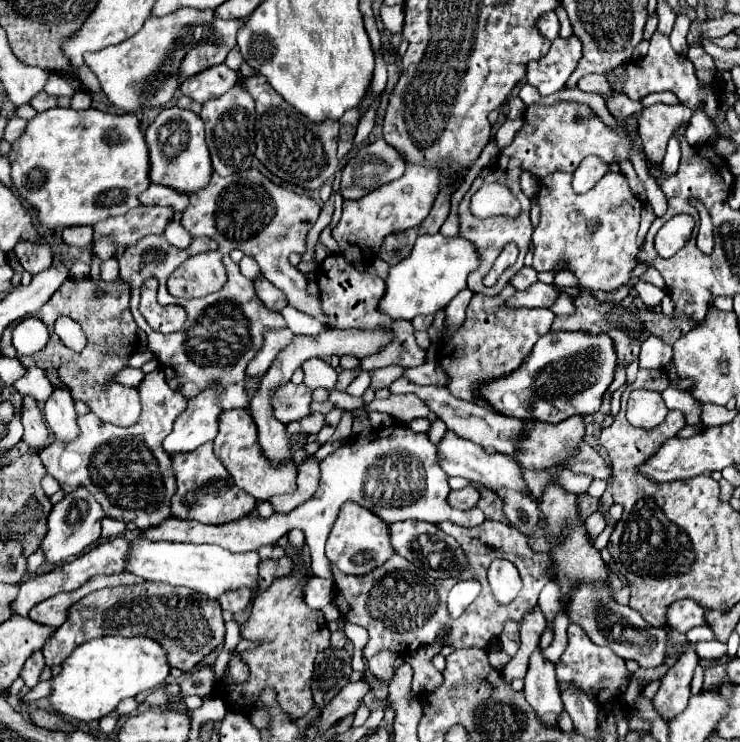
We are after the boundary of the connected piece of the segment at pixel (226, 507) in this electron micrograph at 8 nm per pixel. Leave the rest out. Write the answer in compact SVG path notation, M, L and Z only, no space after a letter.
M203 443L193 453L175 455L171 459L177 477L177 493L171 501L173 517L193 519L207 525L221 525L227 521L241 519L253 511L255 499L249 497L243 489L237 489L237 485L233 485L229 471L213 453L213 443Z

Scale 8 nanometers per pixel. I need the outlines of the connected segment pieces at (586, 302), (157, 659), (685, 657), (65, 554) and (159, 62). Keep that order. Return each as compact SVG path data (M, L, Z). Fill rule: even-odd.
M583 291L573 297L573 305L575 305L575 313L571 315L561 315L553 319L551 331L583 331L583 333L593 333L593 335L609 335L613 345L615 345L615 353L617 353L617 367L627 367L629 363L633 363L639 355L641 343L649 337L655 335L659 337L663 343L673 345L683 331L689 331L689 327L681 329L681 323L685 323L687 319L677 317L677 319L669 319L663 313L651 313L645 309L639 309L633 301L627 301L627 297L623 301L597 301L589 291Z
M99 637L77 647L61 665L61 673L51 681L49 709L77 723L99 721L111 713L125 697L135 697L155 689L169 675L167 657L159 643L147 637Z
M687 649L679 657L679 661L669 669L669 673L661 679L661 687L653 697L653 707L665 721L671 721L677 713L681 713L687 707L691 695L689 683L697 667L697 661L697 653L693 649Z
M77 489L59 501L51 515L49 515L49 533L41 543L41 549L45 553L45 559L49 563L61 563L69 557L81 555L91 543L95 543L101 537L101 519L105 517L101 505L95 501L95 497L87 489Z
M179 9L165 17L149 17L143 29L125 39L121 45L113 45L97 53L85 53L85 65L97 75L105 97L119 109L127 113L159 109L165 107L179 89L179 65L185 59L185 53L203 43L223 43L235 49L235 35L243 23L243 19L215 19L209 9Z

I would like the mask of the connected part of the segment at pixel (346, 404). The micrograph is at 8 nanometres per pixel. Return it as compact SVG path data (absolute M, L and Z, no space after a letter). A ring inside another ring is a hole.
M337 389L329 391L329 401L333 403L333 407L339 407L339 409L359 409L359 407L363 407L361 397L351 397L351 395L337 391Z

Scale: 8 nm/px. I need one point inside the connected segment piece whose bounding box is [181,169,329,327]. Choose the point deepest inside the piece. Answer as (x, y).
(246, 211)

